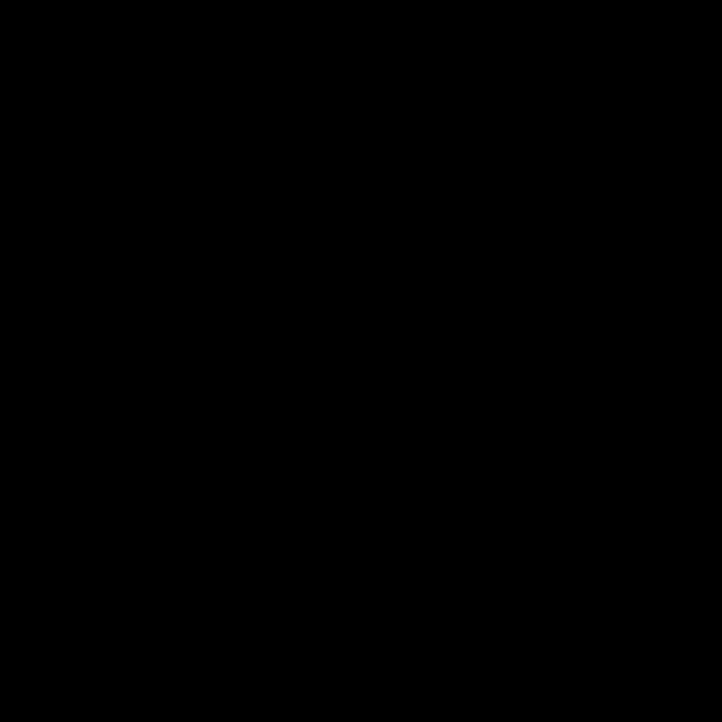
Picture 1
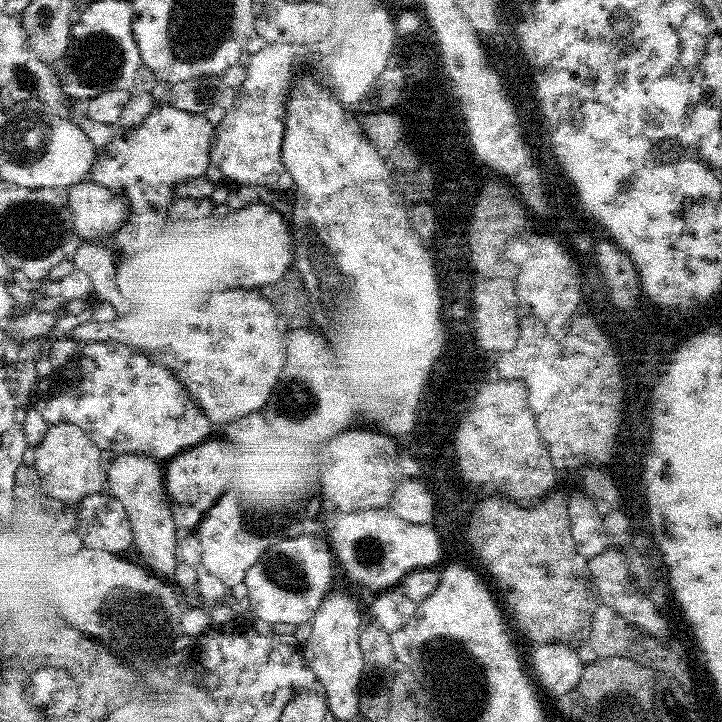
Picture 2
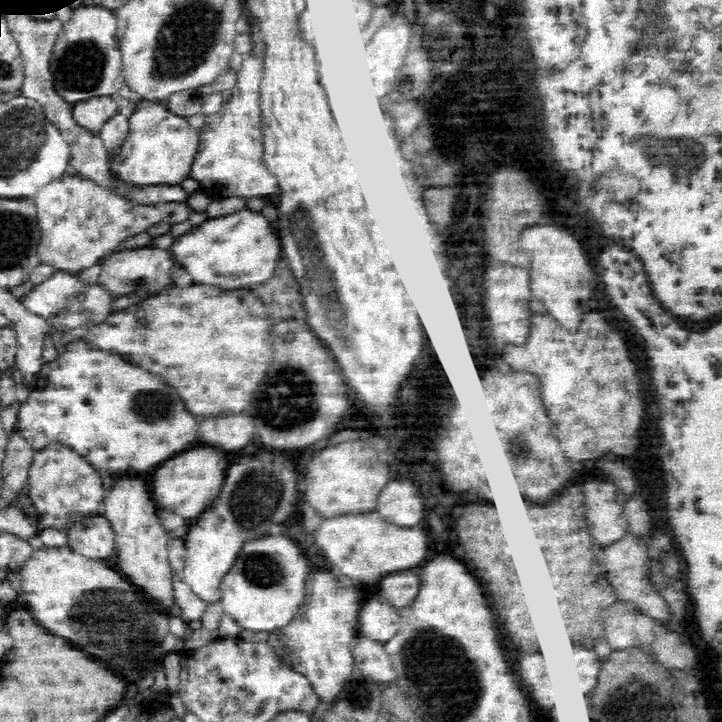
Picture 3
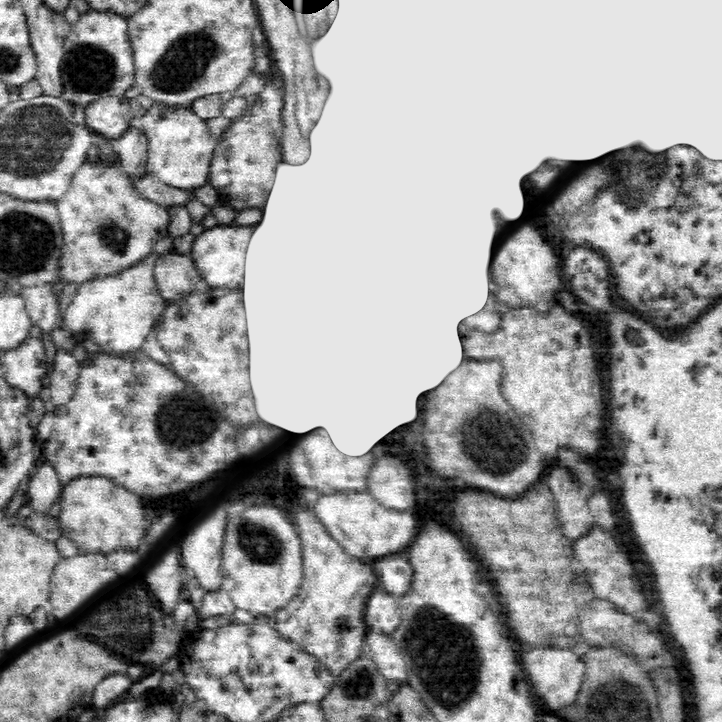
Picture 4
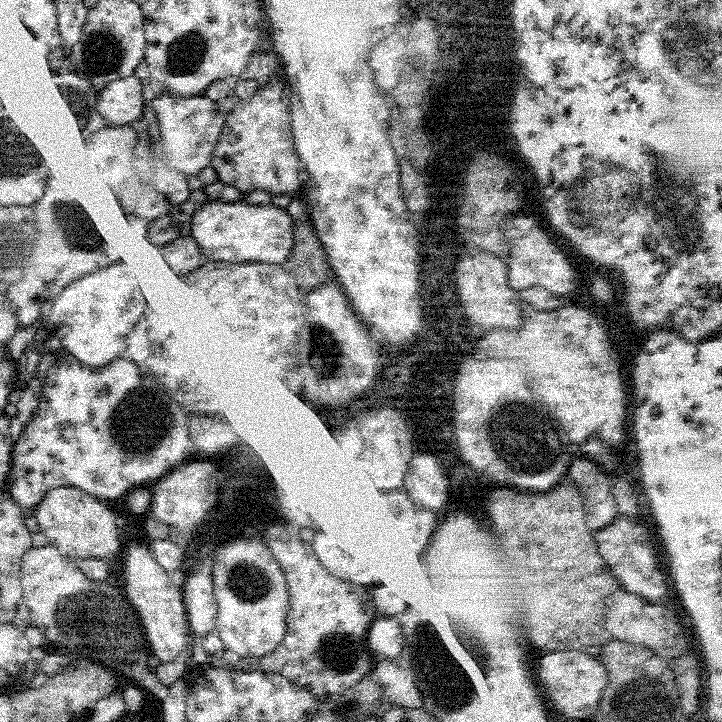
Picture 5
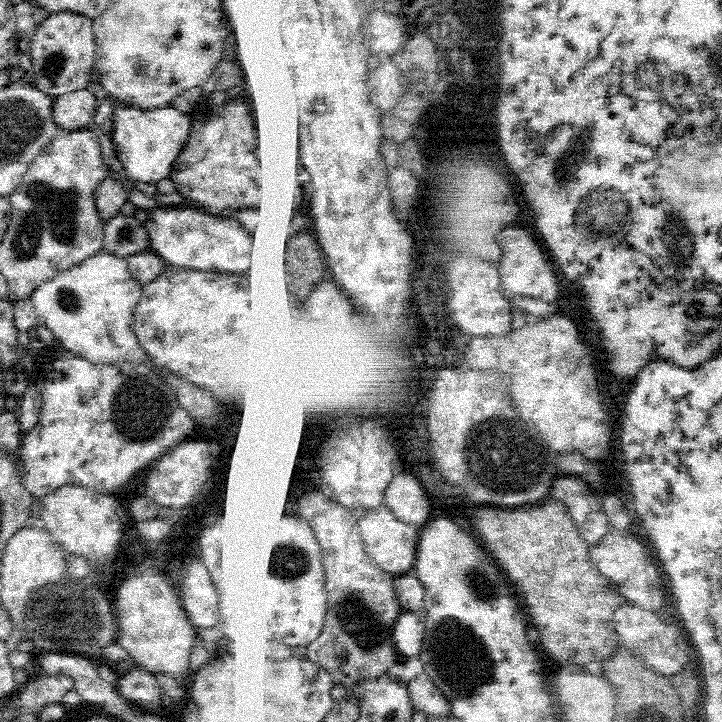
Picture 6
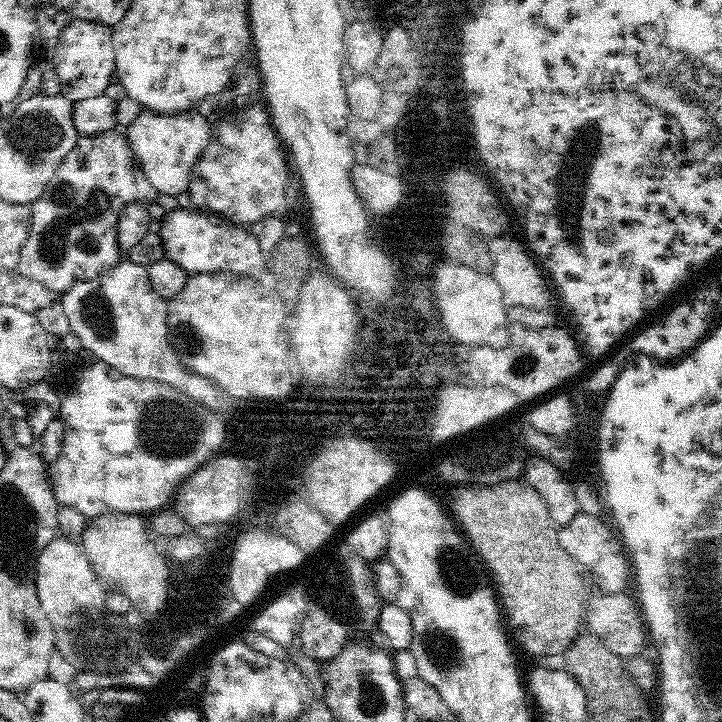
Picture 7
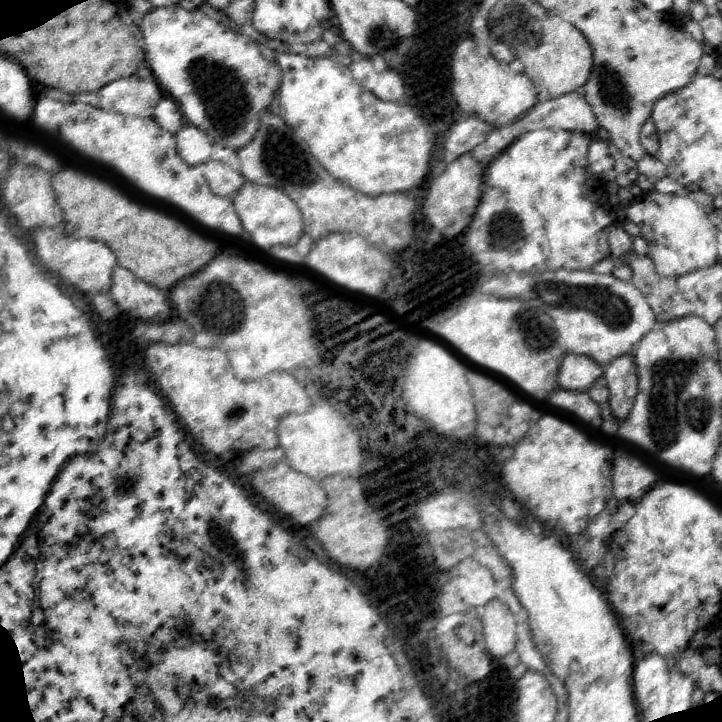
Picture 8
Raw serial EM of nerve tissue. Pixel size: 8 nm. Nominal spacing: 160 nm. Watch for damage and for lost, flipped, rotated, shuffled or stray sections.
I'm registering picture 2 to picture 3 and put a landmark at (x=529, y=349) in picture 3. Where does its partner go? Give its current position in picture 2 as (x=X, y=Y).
(x=513, y=354)

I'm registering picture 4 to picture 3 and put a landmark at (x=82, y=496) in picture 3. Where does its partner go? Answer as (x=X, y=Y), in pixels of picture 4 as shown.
(x=114, y=511)

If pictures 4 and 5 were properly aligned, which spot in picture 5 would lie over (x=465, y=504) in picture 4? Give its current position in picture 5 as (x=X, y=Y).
(x=497, y=500)

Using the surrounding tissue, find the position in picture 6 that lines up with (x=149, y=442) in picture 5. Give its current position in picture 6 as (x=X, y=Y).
(x=149, y=423)

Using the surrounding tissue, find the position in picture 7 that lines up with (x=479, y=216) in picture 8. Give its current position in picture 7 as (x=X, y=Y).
(x=192, y=464)

